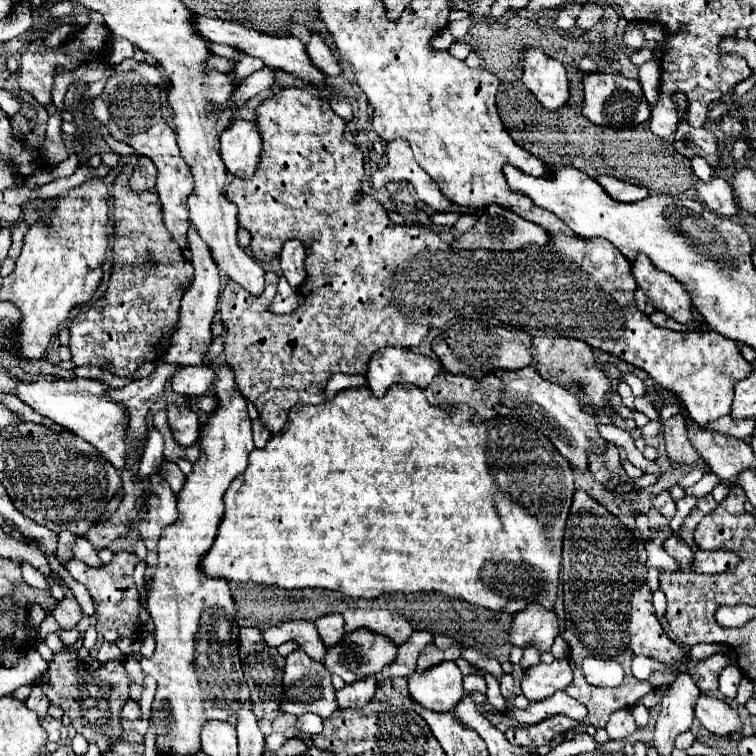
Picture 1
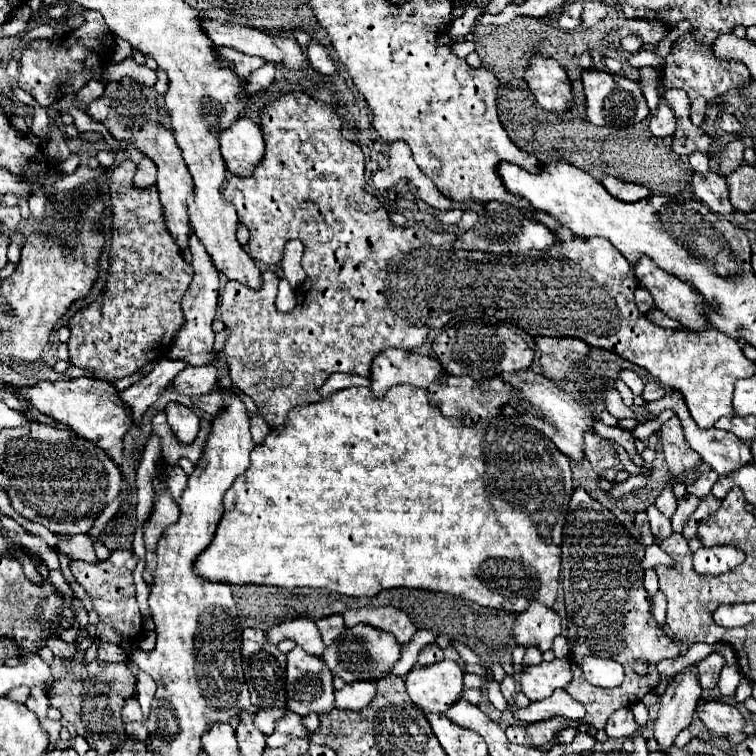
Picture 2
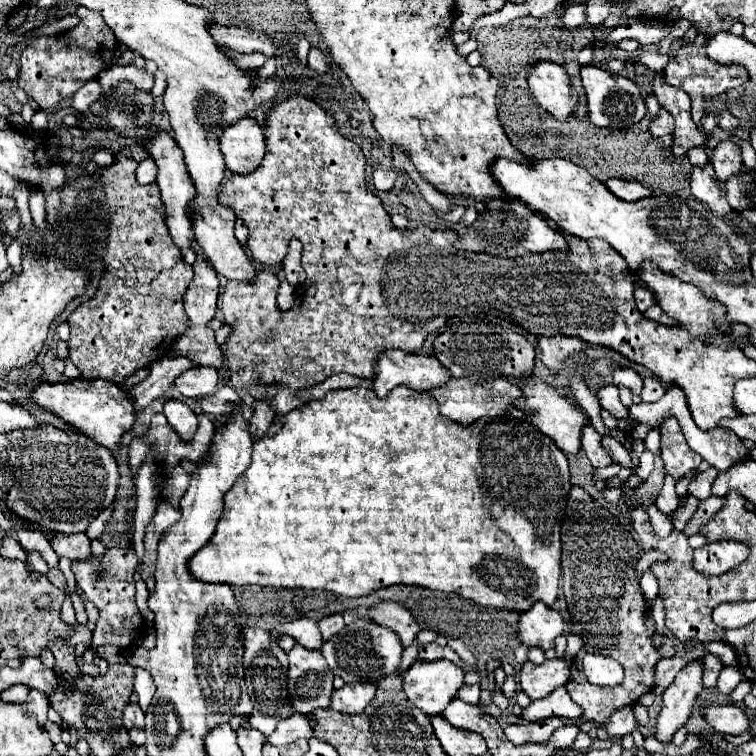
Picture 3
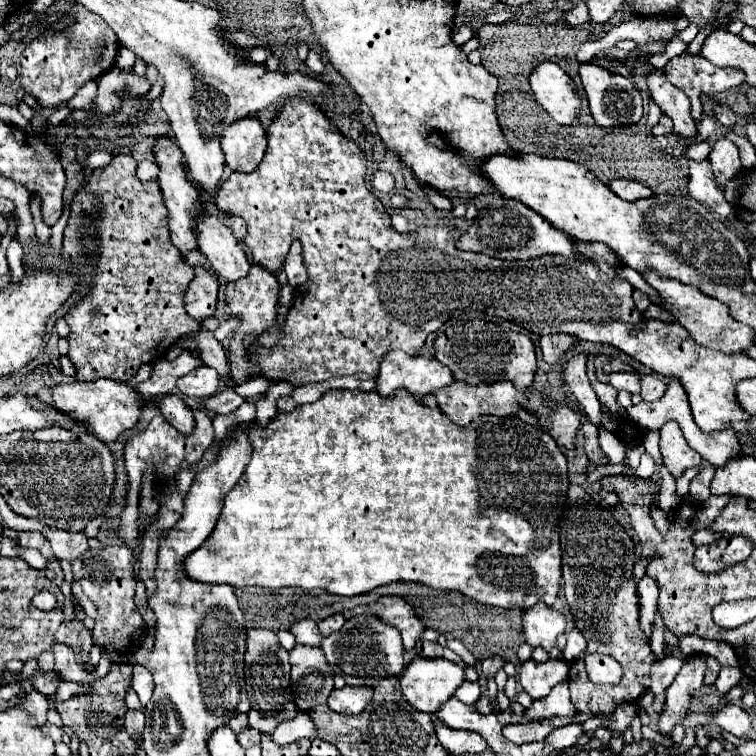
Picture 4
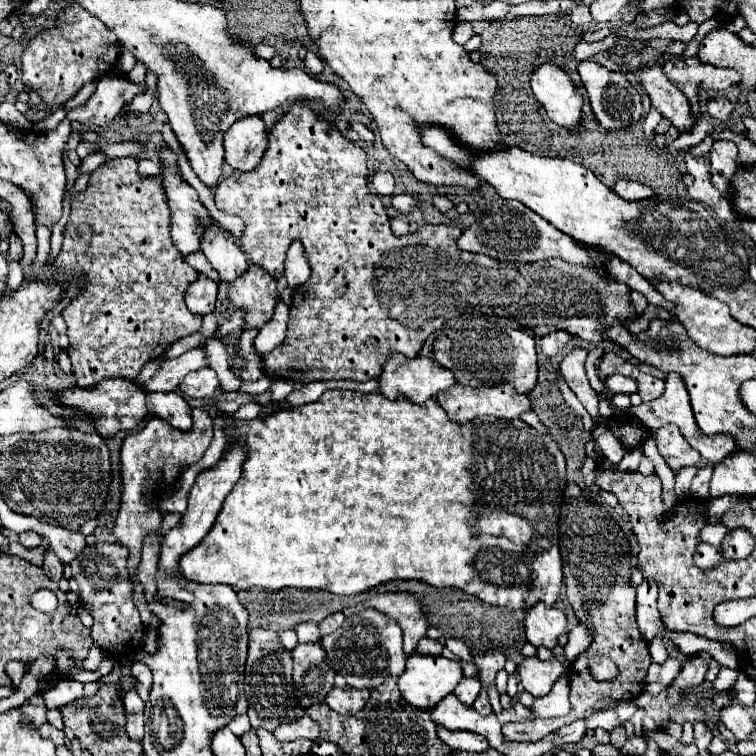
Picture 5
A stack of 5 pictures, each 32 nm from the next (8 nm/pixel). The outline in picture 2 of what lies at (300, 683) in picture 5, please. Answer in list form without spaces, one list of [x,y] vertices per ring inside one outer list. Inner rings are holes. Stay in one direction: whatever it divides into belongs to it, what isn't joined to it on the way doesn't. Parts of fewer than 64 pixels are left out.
[[[296,646],[288,652],[288,666],[286,666],[286,708],[308,716],[312,712],[330,712],[334,708],[334,686],[332,686],[332,672],[324,664],[322,656],[308,654],[304,648]]]

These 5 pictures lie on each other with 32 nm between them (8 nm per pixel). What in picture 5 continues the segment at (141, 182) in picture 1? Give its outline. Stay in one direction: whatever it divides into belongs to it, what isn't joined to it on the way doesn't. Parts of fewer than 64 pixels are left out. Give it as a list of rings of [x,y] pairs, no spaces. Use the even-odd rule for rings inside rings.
[[[140,160],[140,168],[138,168],[138,172],[142,174],[142,176],[158,176],[158,174],[162,174],[162,168],[156,164],[156,162],[152,162],[152,160]]]

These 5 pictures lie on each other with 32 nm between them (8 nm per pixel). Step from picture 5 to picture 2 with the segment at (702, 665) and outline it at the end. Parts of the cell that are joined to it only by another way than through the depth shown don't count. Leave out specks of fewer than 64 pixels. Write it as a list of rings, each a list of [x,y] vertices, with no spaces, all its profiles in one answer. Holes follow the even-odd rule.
[[[696,664],[676,674],[666,692],[662,694],[660,712],[654,722],[654,738],[662,748],[670,748],[680,730],[688,728],[694,708],[700,698],[700,680]]]

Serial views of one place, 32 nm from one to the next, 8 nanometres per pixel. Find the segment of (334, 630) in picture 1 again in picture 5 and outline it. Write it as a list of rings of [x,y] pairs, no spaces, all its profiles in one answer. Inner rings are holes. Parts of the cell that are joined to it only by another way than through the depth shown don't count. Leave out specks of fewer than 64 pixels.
[[[336,612],[336,614],[330,614],[328,618],[324,618],[324,620],[318,624],[318,626],[320,626],[322,636],[326,636],[326,634],[334,632],[342,622],[344,622],[344,614],[342,614],[342,612]]]

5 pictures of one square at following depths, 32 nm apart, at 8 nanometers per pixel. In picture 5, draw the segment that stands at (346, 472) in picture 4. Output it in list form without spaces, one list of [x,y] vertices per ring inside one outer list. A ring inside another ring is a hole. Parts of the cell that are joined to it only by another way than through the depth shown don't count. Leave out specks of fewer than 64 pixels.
[[[326,390],[316,402],[310,404],[302,404],[298,408],[292,410],[278,410],[266,418],[254,418],[254,420],[236,420],[230,414],[220,412],[220,418],[224,418],[226,426],[224,426],[224,434],[228,438],[230,444],[244,444],[246,446],[246,460],[242,466],[242,476],[236,482],[236,486],[232,488],[232,492],[228,494],[228,498],[224,500],[224,506],[212,526],[212,530],[208,532],[208,536],[196,544],[196,548],[188,550],[186,554],[182,554],[180,558],[180,574],[190,580],[190,582],[204,582],[204,584],[228,584],[234,590],[248,590],[248,588],[266,588],[266,590],[278,590],[284,586],[292,586],[302,590],[328,590],[330,594],[336,596],[354,596],[358,592],[364,592],[372,586],[378,586],[382,582],[390,582],[390,580],[422,580],[426,584],[432,584],[436,588],[444,588],[444,586],[452,586],[452,588],[462,588],[468,594],[478,596],[480,600],[488,602],[488,604],[496,604],[496,606],[508,606],[508,608],[532,608],[538,602],[544,602],[548,608],[554,606],[554,602],[558,600],[560,592],[562,592],[562,560],[560,560],[560,550],[558,550],[558,516],[560,516],[560,500],[562,500],[562,492],[566,488],[566,464],[564,464],[564,454],[560,452],[558,442],[552,436],[544,436],[540,432],[536,432],[532,426],[528,426],[522,420],[500,420],[500,418],[492,418],[492,416],[480,416],[470,420],[468,424],[460,424],[448,418],[448,414],[444,412],[444,408],[436,402],[436,400],[428,400],[426,406],[418,406],[412,404],[410,400],[388,400],[386,396],[380,396],[380,392],[372,392],[372,394],[362,394],[362,392],[354,392],[354,390]]]

